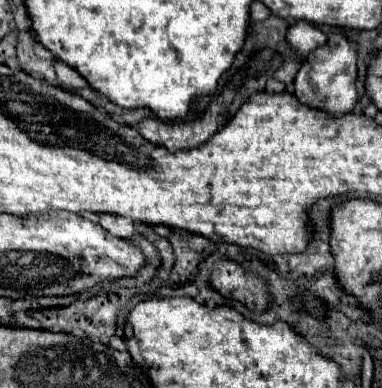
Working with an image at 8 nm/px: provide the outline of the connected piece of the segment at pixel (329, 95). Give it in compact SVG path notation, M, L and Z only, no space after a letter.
M337 31L327 33L327 43L323 47L317 47L301 65L297 77L295 77L295 97L311 107L311 109L325 109L327 113L339 117L345 113L351 113L351 109L357 103L357 45L347 41Z

